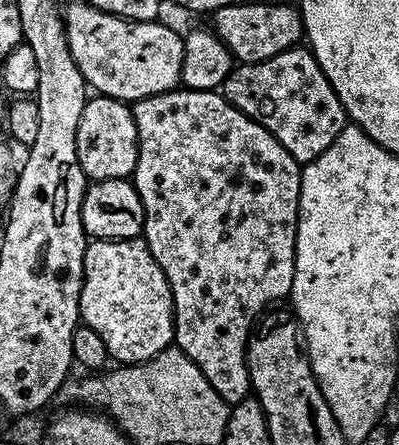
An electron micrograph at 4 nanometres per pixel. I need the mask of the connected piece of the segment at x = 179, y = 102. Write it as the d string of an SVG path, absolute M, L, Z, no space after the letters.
M187 89L163 91L160 95L135 100L131 104L131 109L136 122L138 144L134 182L144 206L142 238L147 243L154 261L158 261L172 290L175 346L184 351L186 357L190 357L190 361L198 365L198 369L202 369L206 381L210 381L218 397L222 397L229 405L241 403L242 400L249 398L252 385L248 376L248 336L257 326L258 316L265 310L263 307L267 303L278 302L283 295L285 298L292 289L296 268L296 222L300 204L301 164L297 163L295 157L261 123L249 119L233 103L229 103L223 94L216 91L189 91Z

